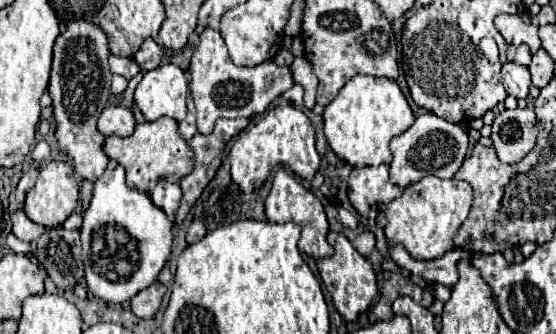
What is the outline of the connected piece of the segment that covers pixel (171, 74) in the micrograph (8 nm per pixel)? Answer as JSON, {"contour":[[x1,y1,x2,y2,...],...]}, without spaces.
{"contour":[[167,63,145,73,135,89,135,105,141,109,145,121,171,117,181,121,187,113,187,75,181,67]]}

